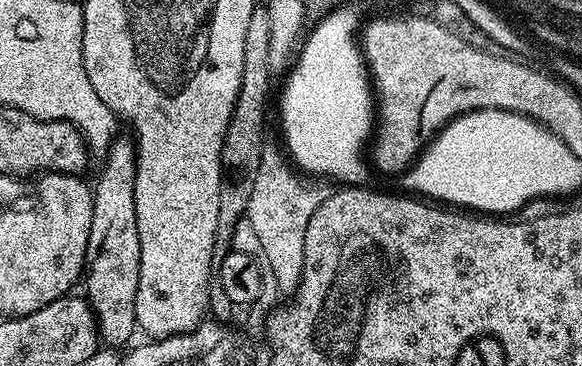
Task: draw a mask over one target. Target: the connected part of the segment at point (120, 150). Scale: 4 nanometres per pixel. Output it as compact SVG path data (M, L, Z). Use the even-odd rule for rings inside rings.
M117 137L112 140L107 151L102 156L104 164L100 167L100 176L97 177L96 183L92 187L92 220L90 221L90 237L86 245L86 283L88 279L88 292L86 298L92 305L92 311L96 314L96 330L99 338L103 340L109 347L117 349L123 348L123 343L131 337L132 334L137 334L136 314L134 313L134 301L138 295L138 269L140 268L140 242L138 241L138 221L136 220L136 210L134 209L134 177L136 176L136 145L131 138L123 139Z

